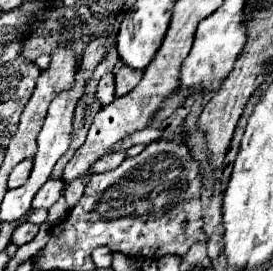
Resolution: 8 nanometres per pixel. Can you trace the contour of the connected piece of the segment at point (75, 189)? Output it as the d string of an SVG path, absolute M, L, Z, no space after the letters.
M82 179L82 183L72 183L70 187L64 189L64 199L66 199L66 203L68 203L70 209L72 209L74 203L78 203L78 199L82 197L82 191L84 191L86 183L88 183L88 179Z

